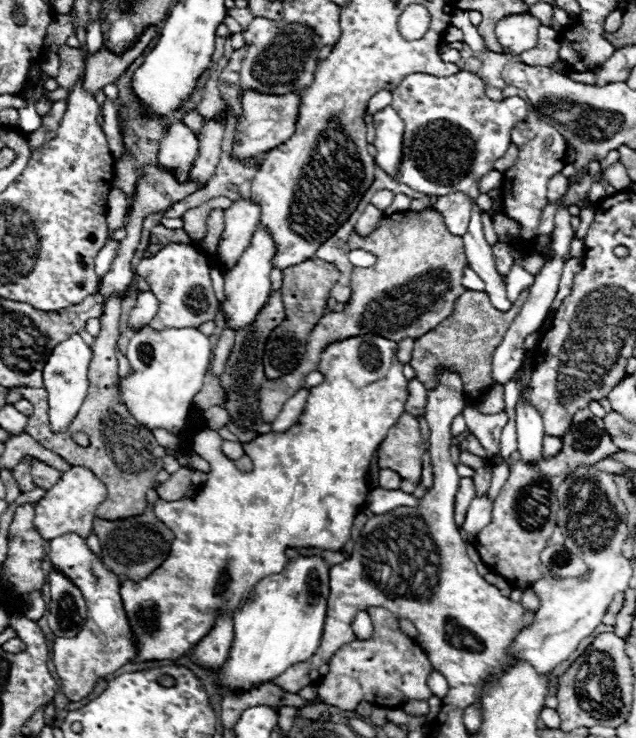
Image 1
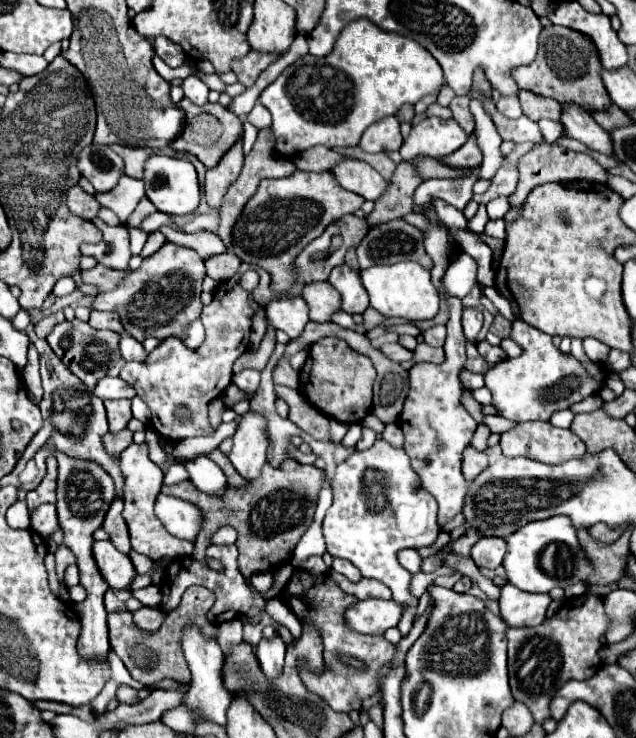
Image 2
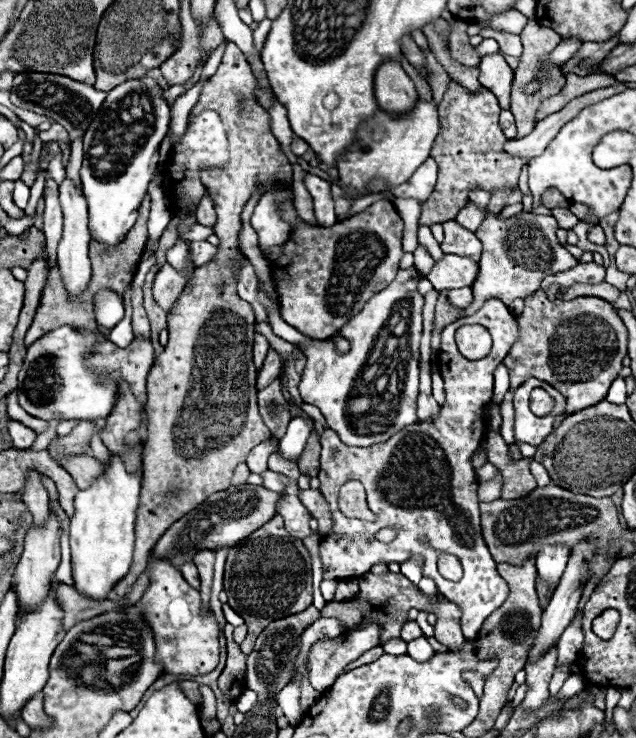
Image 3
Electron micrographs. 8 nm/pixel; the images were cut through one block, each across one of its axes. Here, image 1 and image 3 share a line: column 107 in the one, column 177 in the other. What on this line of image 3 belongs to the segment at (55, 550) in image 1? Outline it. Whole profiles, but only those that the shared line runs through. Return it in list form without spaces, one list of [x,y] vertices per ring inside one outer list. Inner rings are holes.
[[[166,558],[150,560],[146,572],[150,576],[150,584],[144,598],[134,606],[152,628],[156,642],[154,662],[164,668],[162,674],[172,676],[200,676],[212,672],[218,664],[218,624],[212,612],[206,616],[200,614],[200,592],[186,584],[182,572],[168,564]]]

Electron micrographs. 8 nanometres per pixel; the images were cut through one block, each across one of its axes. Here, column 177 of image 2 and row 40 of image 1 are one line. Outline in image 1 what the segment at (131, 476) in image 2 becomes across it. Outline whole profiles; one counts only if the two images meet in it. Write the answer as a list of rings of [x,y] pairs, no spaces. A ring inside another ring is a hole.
[[[542,26],[538,28],[538,44],[522,52],[522,62],[530,66],[552,66],[558,60],[558,32]]]

